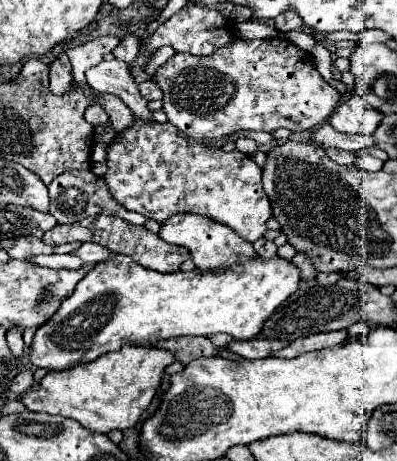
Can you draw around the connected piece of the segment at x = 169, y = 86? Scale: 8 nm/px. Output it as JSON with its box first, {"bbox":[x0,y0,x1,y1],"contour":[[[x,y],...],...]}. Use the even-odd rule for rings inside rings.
{"bbox":[153,37,341,141],"contour":[[[281,37],[237,39],[227,47],[219,47],[219,51],[209,57],[177,53],[165,65],[157,67],[153,79],[163,91],[163,111],[167,113],[169,123],[193,141],[221,139],[241,129],[273,131],[285,127],[291,131],[307,131],[321,125],[341,99],[341,93],[319,75],[313,57]]]}

